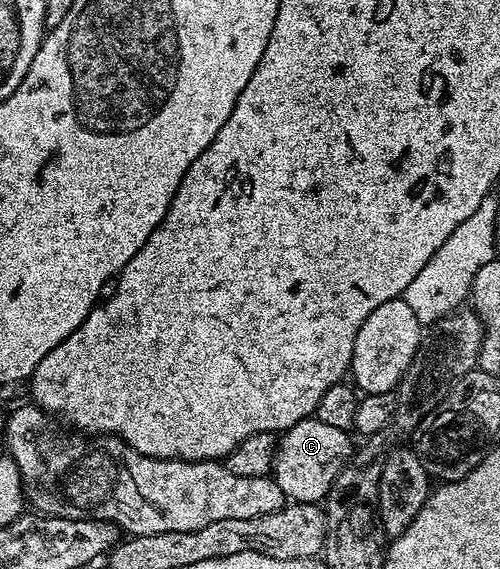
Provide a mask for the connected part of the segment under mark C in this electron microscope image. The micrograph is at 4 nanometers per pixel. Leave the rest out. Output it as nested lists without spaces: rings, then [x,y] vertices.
[[[317,416],[308,417],[285,430],[276,445],[272,470],[283,498],[294,503],[321,502],[352,456],[350,436],[345,429],[320,423]]]

